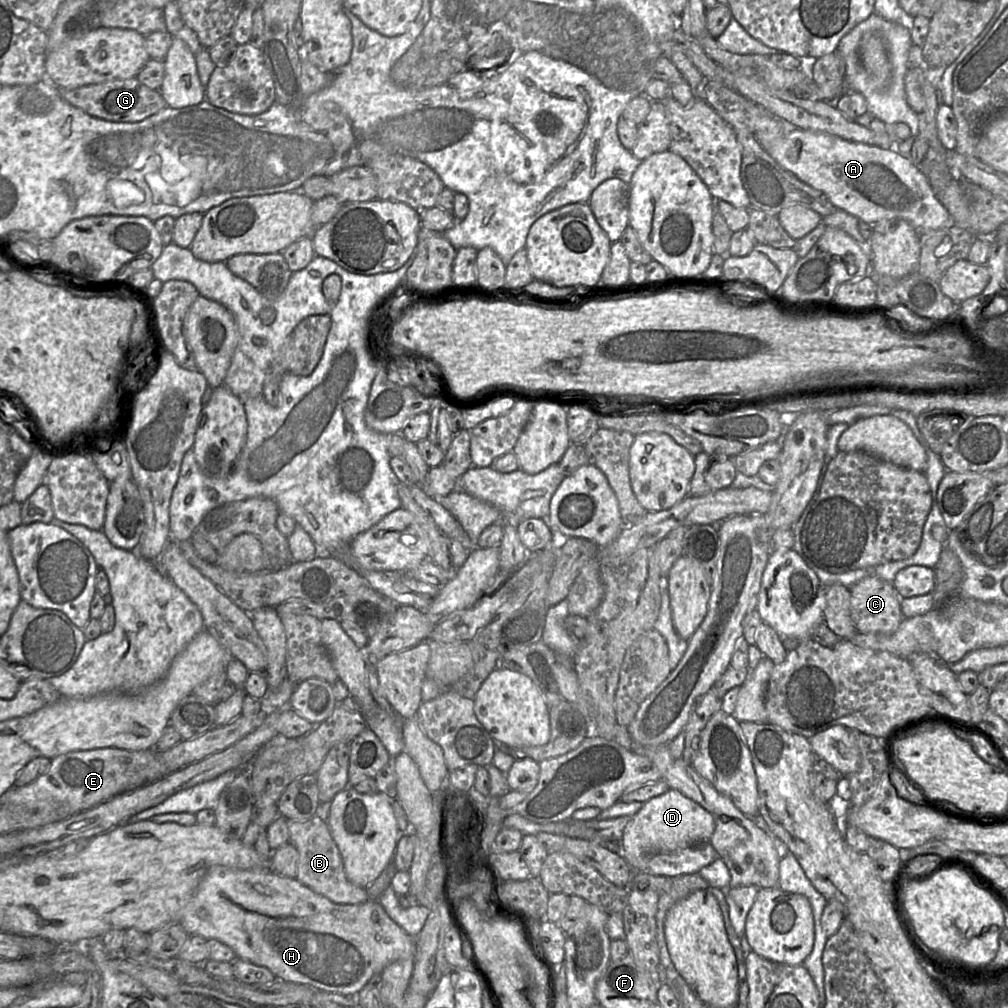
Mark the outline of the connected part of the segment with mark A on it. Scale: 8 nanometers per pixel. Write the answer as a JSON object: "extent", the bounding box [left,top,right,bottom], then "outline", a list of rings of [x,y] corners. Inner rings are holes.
{"extent":[769,127,955,233],"outline":[[[793,127],[780,141],[771,143],[769,155],[801,181],[823,192],[836,209],[867,224],[874,225],[885,219],[898,218],[905,220],[919,233],[955,225],[947,209],[935,197],[926,175],[911,162],[908,155],[903,155],[896,149],[883,149],[824,132]]]}

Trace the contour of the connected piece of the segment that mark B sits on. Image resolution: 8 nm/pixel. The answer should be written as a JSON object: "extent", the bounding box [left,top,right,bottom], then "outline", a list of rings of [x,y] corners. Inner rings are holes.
{"extent":[288,815,369,904],"outline":[[[314,815],[307,821],[288,820],[289,843],[299,853],[297,879],[314,892],[337,904],[361,904],[369,900],[367,888],[350,882],[345,874],[343,860],[327,821]]]}

